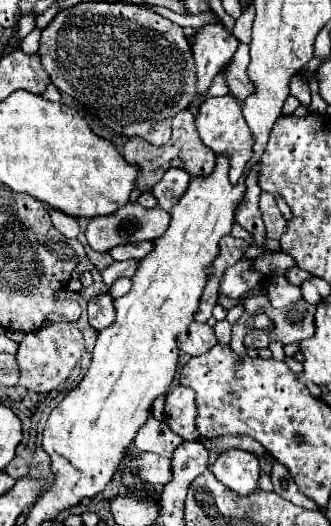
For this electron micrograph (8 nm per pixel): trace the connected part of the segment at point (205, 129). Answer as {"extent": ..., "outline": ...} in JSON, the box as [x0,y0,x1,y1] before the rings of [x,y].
{"extent":[195,95,253,185],"outline":[[[225,95],[225,97],[211,97],[207,99],[201,109],[199,109],[199,117],[195,119],[195,125],[197,125],[197,131],[201,135],[201,141],[217,155],[225,155],[229,159],[229,181],[235,185],[243,173],[245,173],[245,167],[251,159],[251,147],[253,147],[253,137],[251,137],[251,131],[247,129],[247,123],[245,123],[245,117],[241,113],[241,107],[235,103],[233,95]]]}

